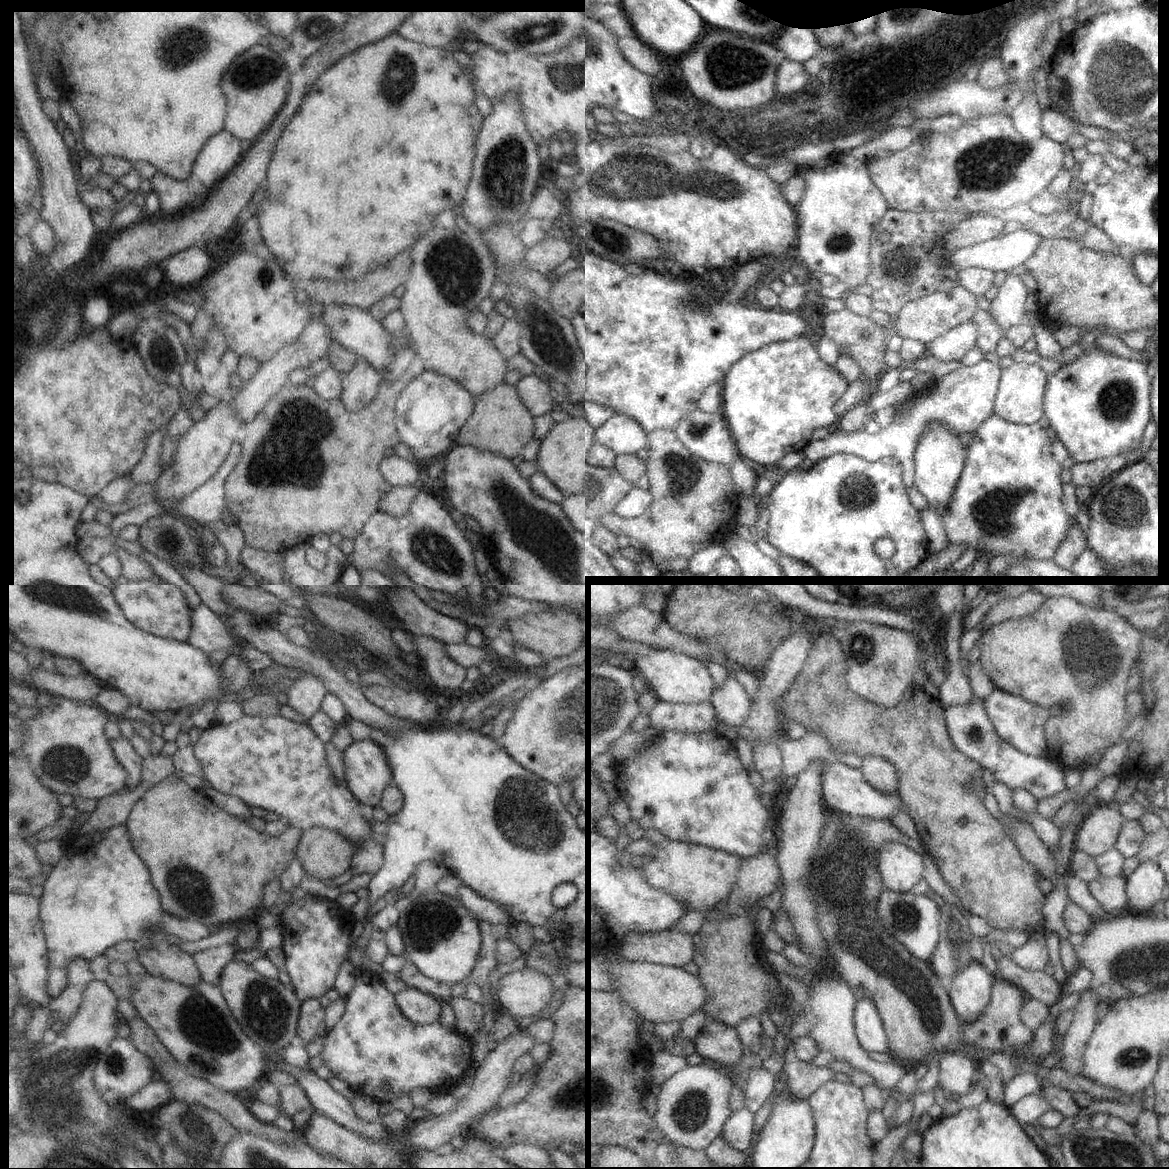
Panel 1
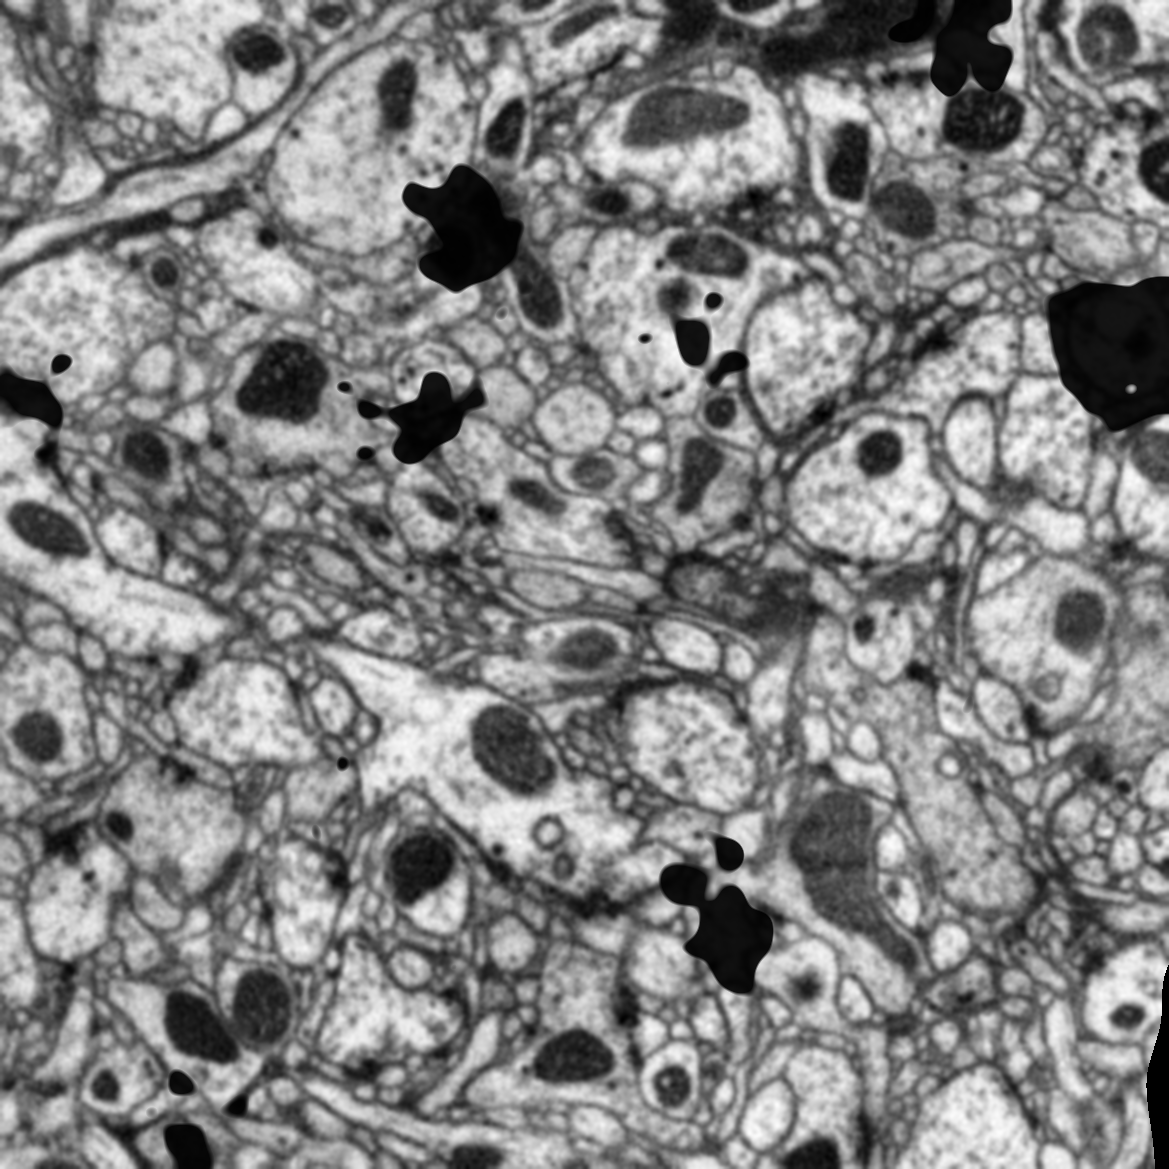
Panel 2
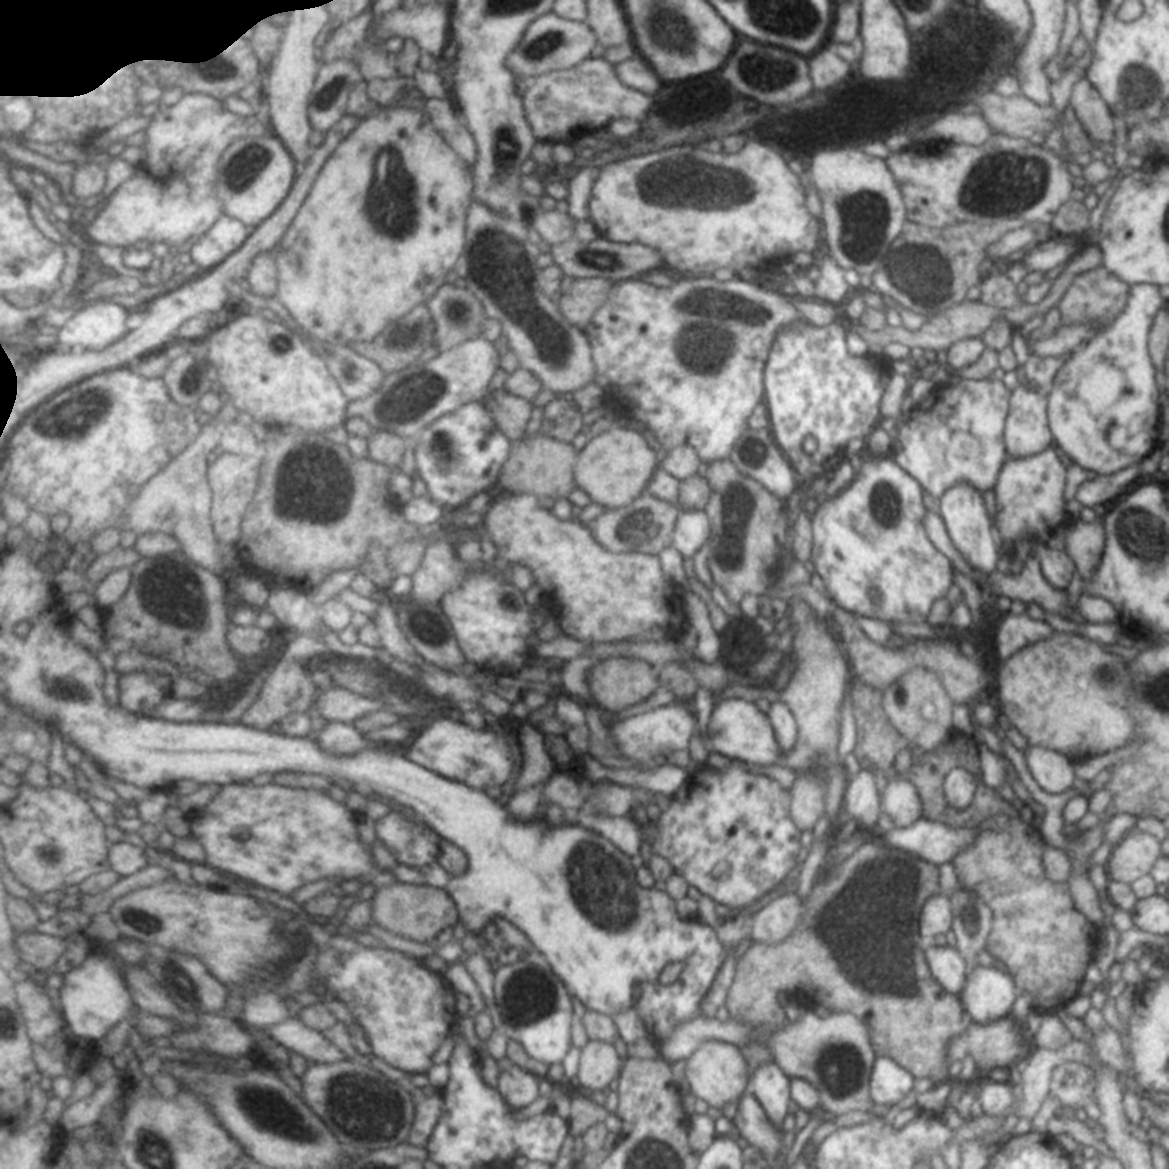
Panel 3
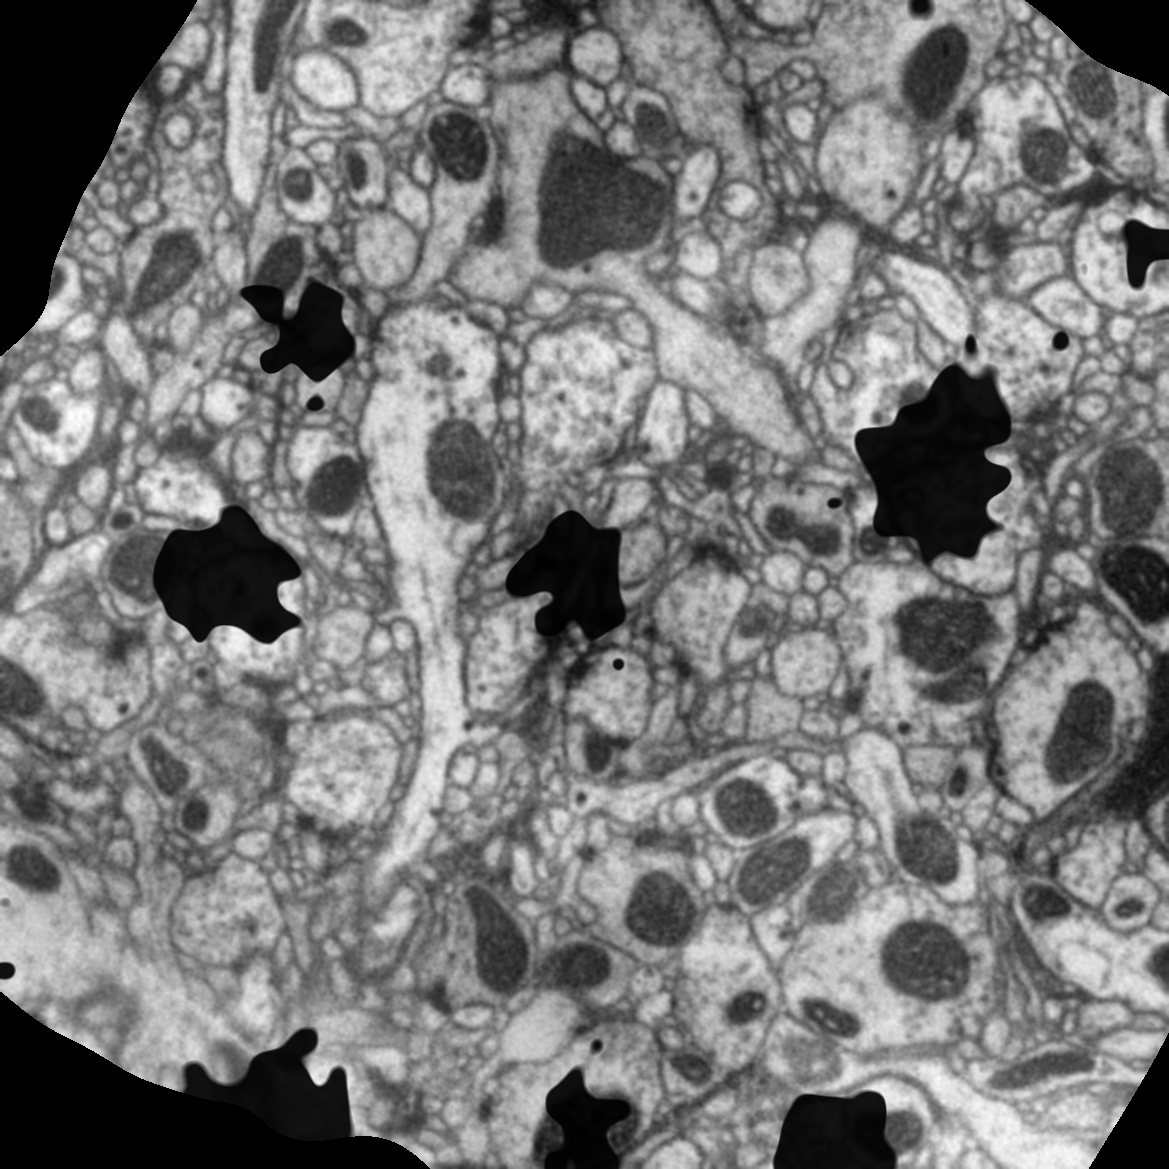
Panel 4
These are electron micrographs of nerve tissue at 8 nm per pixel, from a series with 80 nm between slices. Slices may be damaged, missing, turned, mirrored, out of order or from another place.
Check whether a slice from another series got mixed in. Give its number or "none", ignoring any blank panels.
none

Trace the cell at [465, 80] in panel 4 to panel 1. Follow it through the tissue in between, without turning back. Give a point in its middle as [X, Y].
[869, 1032]

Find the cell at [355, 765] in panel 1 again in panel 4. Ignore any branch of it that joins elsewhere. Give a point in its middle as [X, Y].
[385, 681]

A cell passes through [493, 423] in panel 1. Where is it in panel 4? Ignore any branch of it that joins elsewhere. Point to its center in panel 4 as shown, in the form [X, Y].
[772, 712]

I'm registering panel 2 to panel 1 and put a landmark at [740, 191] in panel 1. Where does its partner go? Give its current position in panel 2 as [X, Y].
[756, 115]

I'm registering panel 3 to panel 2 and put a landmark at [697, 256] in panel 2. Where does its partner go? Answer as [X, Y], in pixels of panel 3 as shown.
[720, 309]

